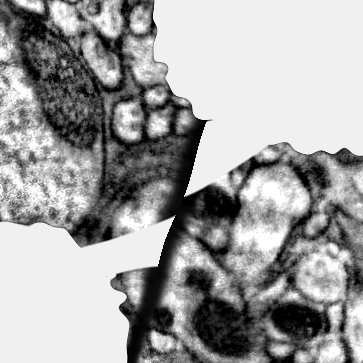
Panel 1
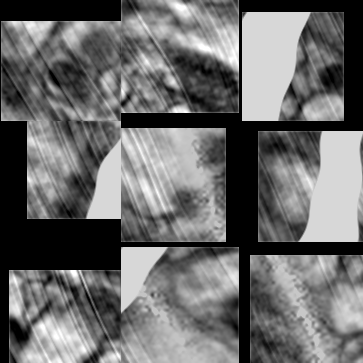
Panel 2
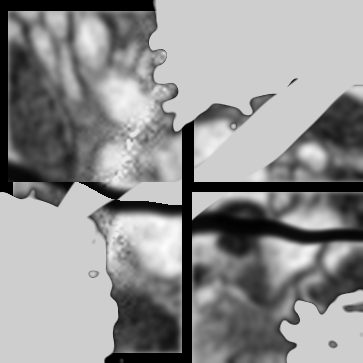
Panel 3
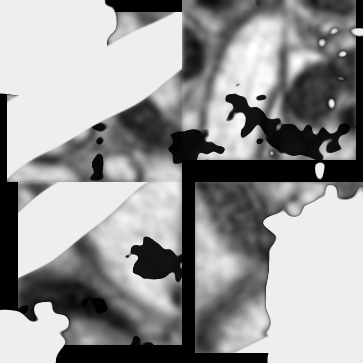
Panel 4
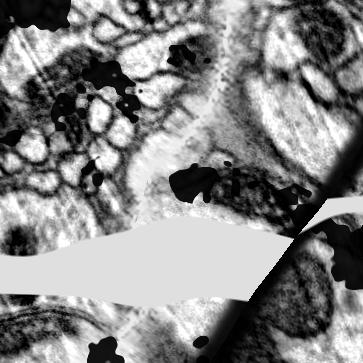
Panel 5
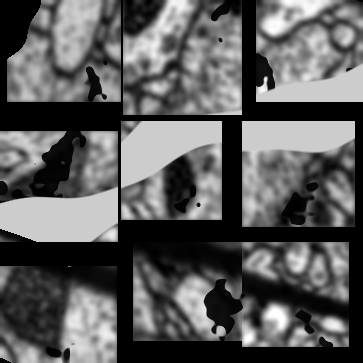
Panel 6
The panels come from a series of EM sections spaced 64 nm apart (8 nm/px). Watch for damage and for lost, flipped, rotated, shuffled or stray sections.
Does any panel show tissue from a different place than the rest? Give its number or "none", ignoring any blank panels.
6

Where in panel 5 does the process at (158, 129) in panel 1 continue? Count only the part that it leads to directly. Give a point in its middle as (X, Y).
(105, 158)

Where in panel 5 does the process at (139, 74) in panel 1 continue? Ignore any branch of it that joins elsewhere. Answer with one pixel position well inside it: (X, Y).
(66, 227)

